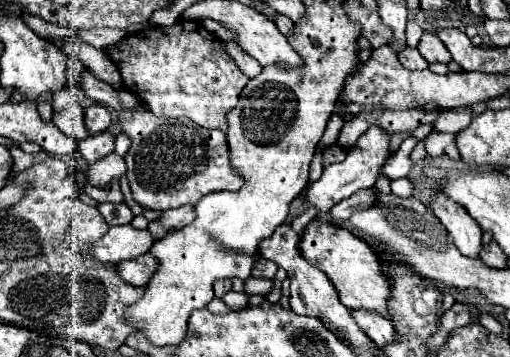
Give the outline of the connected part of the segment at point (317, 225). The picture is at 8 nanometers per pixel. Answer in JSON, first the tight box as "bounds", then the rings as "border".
{"bounds":[298,220,392,320],"border":[[[312,220],[306,226],[298,246],[302,250],[302,256],[330,278],[346,308],[376,312],[390,320],[388,298],[390,298],[392,282],[384,270],[382,260],[372,250],[372,246],[368,246],[364,240],[354,236],[346,228],[338,228],[330,222],[320,222],[320,220]]]}

